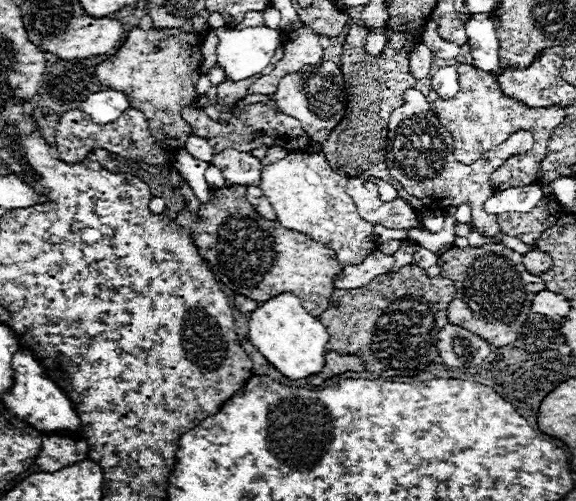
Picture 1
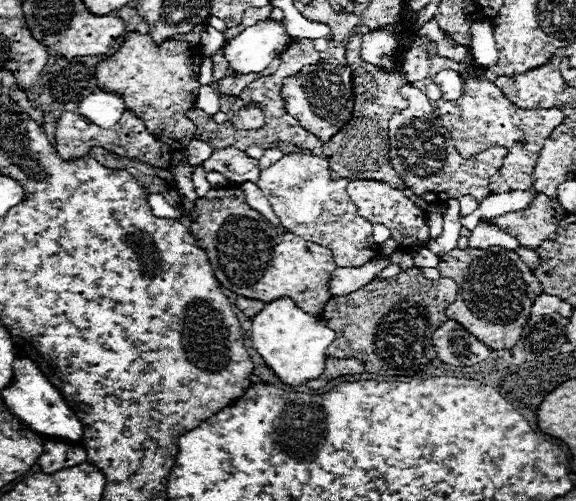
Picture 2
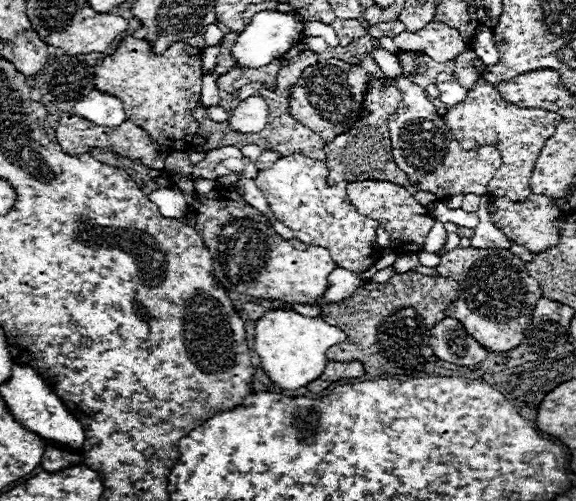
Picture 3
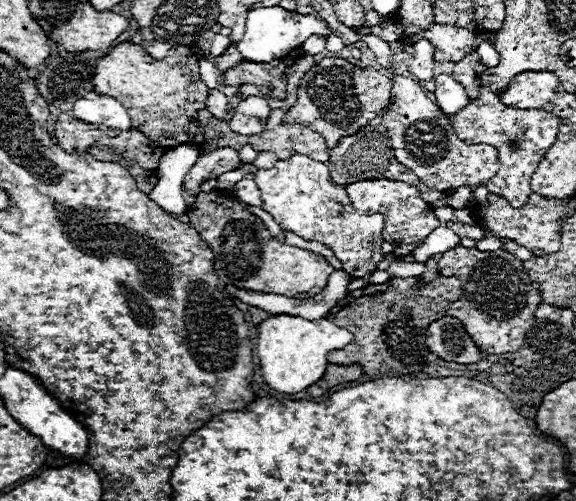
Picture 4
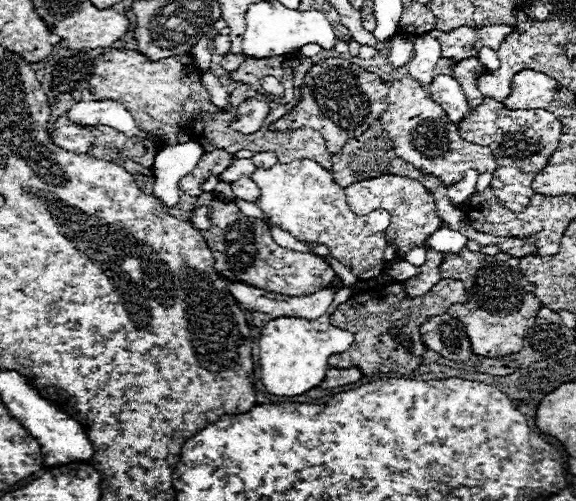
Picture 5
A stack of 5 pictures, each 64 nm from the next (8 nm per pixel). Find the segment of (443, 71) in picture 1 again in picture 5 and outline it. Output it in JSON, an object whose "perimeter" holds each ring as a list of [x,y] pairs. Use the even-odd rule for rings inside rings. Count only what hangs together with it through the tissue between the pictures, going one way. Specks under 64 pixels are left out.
{"perimeter":[[[440,74],[436,76],[430,86],[428,86],[428,92],[432,96],[434,102],[438,102],[440,106],[444,106],[448,118],[458,124],[460,120],[464,120],[464,116],[468,114],[468,104],[466,104],[466,98],[462,94],[462,88],[460,84],[448,76],[448,74]]]}

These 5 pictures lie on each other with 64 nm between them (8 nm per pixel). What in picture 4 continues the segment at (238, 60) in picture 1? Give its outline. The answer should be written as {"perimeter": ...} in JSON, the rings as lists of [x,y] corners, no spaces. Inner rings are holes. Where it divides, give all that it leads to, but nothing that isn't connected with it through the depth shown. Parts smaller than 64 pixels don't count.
{"perimeter":[[[262,6],[262,8],[252,8],[246,18],[246,32],[242,40],[238,42],[238,52],[244,56],[246,62],[270,62],[274,58],[282,58],[284,54],[292,52],[294,48],[302,46],[310,36],[322,36],[324,40],[330,34],[328,24],[322,22],[320,16],[316,14],[296,14],[288,12],[280,6]]]}

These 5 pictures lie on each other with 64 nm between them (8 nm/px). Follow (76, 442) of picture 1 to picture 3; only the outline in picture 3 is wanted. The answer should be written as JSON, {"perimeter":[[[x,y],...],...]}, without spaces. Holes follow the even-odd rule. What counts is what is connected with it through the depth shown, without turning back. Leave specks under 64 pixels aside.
{"perimeter":[[[48,446],[42,458],[42,468],[46,472],[56,472],[60,468],[68,468],[72,464],[80,464],[82,462],[82,454],[80,452],[70,452],[64,448],[56,448],[56,446]]]}

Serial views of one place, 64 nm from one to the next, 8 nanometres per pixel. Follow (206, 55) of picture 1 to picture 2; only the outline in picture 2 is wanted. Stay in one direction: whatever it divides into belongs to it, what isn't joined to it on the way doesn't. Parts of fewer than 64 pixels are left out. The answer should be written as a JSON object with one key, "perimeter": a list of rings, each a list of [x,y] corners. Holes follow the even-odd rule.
{"perimeter":[[[204,26],[204,32],[202,32],[202,40],[200,40],[200,48],[204,54],[208,56],[214,56],[214,52],[224,44],[224,34],[218,32],[216,28],[212,26]]]}

